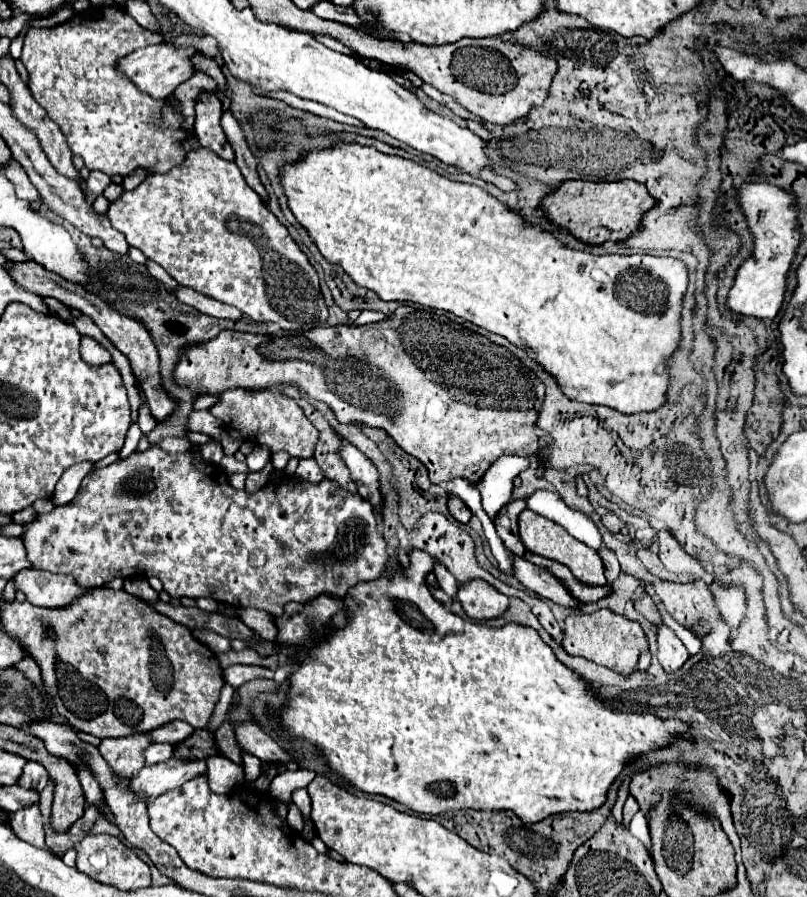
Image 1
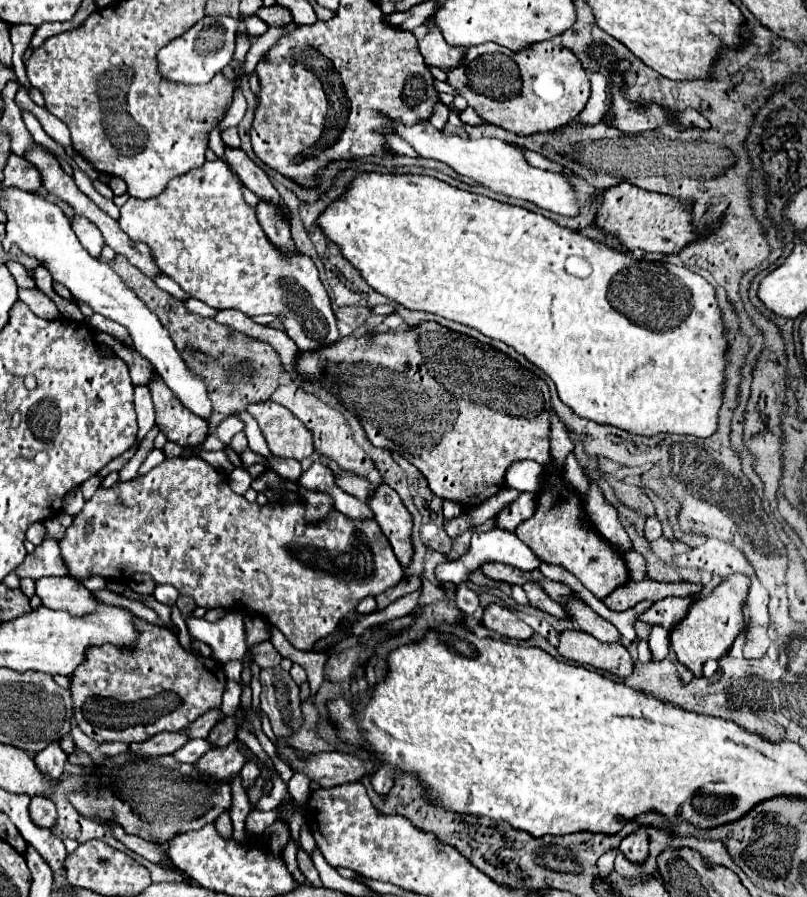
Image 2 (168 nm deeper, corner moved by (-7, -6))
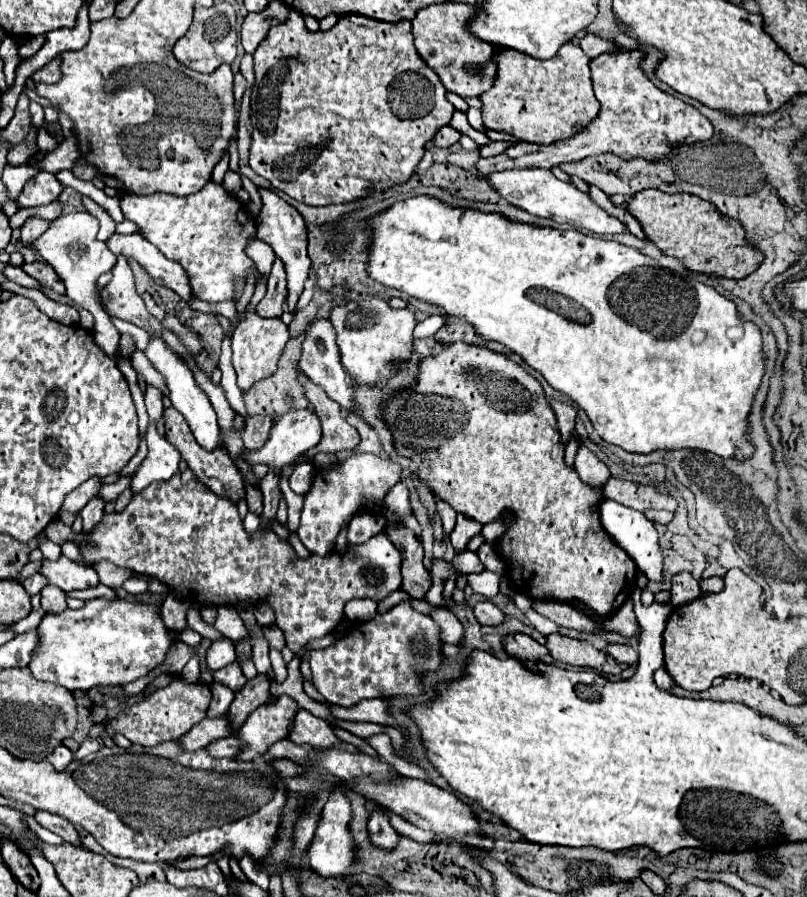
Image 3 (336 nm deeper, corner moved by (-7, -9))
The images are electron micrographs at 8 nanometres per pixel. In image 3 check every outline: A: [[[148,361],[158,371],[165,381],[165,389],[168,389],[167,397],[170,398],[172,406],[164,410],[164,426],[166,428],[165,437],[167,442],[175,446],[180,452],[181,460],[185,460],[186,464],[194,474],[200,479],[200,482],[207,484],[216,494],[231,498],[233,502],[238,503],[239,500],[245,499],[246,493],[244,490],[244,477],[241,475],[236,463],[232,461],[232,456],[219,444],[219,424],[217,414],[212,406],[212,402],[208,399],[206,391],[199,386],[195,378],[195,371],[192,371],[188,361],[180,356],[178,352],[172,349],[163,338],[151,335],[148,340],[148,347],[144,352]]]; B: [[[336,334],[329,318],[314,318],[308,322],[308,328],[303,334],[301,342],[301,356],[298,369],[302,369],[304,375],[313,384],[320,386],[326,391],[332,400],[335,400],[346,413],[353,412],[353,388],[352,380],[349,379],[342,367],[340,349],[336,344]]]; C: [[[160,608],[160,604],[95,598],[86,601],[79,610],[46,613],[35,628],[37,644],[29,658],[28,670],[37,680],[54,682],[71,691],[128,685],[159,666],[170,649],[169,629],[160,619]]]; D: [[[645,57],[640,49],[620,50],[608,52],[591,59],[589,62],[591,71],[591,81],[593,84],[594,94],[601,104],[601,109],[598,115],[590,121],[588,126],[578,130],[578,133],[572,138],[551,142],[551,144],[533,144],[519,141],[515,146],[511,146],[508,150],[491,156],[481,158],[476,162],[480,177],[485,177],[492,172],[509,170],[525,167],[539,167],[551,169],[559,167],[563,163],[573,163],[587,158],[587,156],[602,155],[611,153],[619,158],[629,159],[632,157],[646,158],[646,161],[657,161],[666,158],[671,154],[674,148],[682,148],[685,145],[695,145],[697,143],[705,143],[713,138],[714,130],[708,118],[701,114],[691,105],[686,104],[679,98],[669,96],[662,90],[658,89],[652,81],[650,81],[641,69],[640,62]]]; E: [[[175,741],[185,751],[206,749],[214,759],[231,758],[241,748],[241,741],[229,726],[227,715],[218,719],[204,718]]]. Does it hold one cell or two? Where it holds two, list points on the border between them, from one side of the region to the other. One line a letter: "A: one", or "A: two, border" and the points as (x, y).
A: two, border (171, 406), (183, 417), (191, 433), (201, 445), (208, 449), (221, 445)
B: one
C: one
D: one
E: two, border (235, 734), (213, 739), (205, 748)

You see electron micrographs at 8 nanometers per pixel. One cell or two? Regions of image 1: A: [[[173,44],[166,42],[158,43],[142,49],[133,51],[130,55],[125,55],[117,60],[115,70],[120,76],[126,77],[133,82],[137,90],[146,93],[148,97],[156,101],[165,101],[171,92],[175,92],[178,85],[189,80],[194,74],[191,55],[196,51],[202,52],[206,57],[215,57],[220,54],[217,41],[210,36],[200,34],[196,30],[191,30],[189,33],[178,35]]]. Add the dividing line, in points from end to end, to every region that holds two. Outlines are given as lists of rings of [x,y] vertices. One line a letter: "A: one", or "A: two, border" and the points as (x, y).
A: one

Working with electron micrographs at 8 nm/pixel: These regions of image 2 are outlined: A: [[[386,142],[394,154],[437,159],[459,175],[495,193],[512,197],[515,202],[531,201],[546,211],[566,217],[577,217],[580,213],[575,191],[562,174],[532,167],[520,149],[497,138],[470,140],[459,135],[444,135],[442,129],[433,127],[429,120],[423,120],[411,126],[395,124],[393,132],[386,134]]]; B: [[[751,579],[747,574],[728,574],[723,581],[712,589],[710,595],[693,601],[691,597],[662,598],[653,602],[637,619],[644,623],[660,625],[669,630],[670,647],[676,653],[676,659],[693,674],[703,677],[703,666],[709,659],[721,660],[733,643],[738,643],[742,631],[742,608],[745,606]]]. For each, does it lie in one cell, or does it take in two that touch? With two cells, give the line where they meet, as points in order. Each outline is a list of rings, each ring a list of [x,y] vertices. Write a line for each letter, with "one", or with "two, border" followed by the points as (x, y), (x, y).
A: two, border (393, 132), (396, 132), (405, 140), (418, 155)
B: two, border (693, 601), (687, 608), (685, 615), (669, 630)

